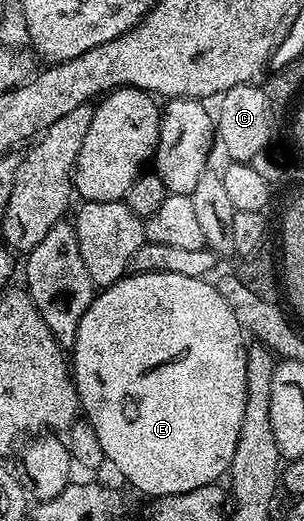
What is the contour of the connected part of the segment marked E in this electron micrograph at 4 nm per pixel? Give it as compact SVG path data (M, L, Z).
M128 274L123 279L118 280L115 284L110 284L107 288L102 289L92 300L89 310L85 310L85 314L81 318L81 322L77 326L77 338L75 339L75 347L69 356L69 367L73 373L75 389L79 395L79 406L82 415L86 421L93 426L96 431L98 440L101 441L101 450L108 465L112 464L133 487L139 492L144 492L150 498L158 498L160 496L180 496L189 490L197 490L206 484L214 484L220 479L219 475L226 473L233 462L233 450L237 450L237 434L241 431L242 414L245 411L246 398L246 356L248 345L243 344L245 341L245 333L243 328L237 322L237 318L233 314L233 310L229 310L229 302L225 302L225 298L221 298L218 287L214 283L208 282L206 279L198 280L197 278L185 278L185 274Z

